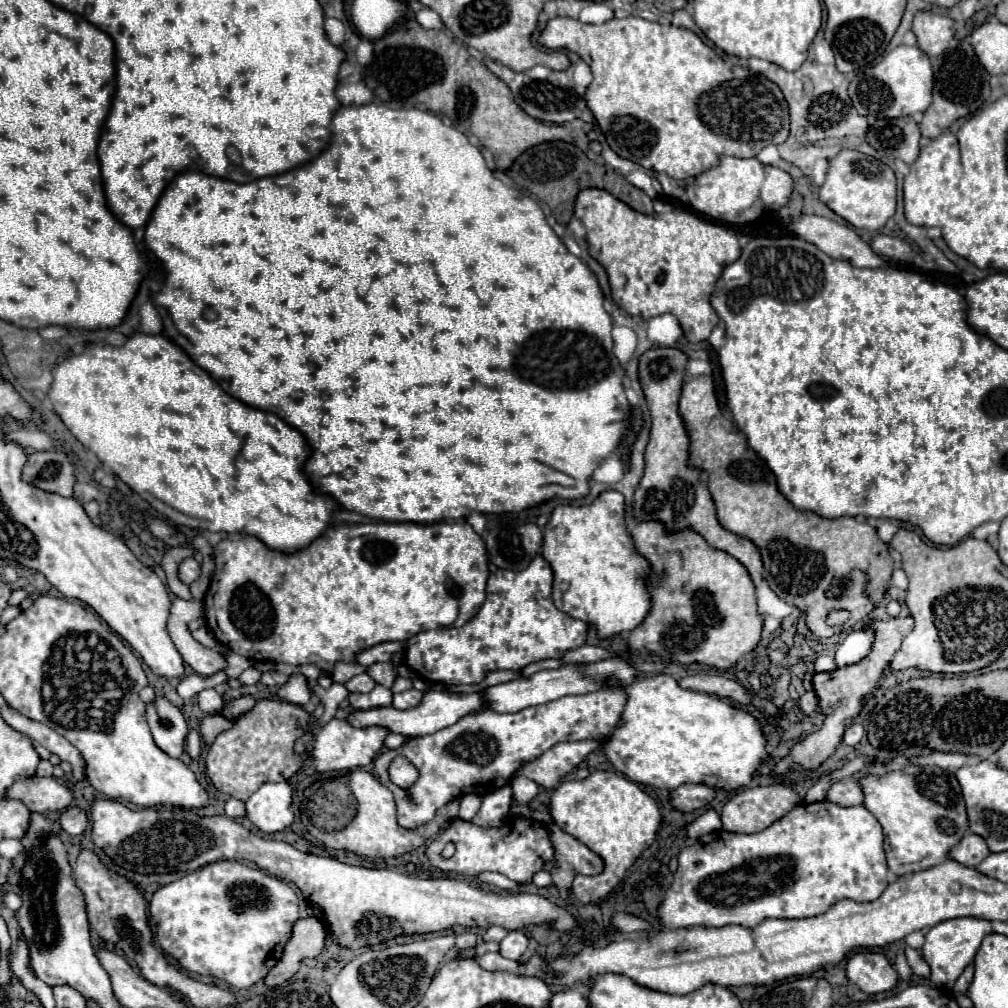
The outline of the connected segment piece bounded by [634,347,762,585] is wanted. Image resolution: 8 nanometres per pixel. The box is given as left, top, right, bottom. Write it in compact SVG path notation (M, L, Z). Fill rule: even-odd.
M654 347L640 357L638 373L646 401L652 411L652 431L650 443L646 447L646 471L634 493L634 515L638 521L658 519L666 525L668 531L692 527L714 549L722 549L736 557L748 569L754 585L760 585L762 559L758 547L750 539L734 535L718 523L716 507L708 491L708 475L706 471L690 465L690 437L678 411L680 393L686 379L686 363L688 355L674 347Z

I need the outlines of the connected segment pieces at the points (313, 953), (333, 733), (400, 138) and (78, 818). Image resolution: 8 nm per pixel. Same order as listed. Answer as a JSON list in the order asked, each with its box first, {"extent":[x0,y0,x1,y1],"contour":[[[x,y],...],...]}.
[{"extent":[264,919,326,983],"contour":[[[298,919],[280,961],[270,969],[264,983],[284,983],[298,973],[302,959],[318,957],[326,939],[326,927],[318,919]]]},{"extent":[310,719,390,773],"contour":[[[332,719],[328,721],[320,733],[314,739],[310,759],[316,767],[316,771],[326,773],[326,771],[352,771],[356,767],[366,767],[376,759],[382,749],[384,749],[384,739],[390,735],[390,729],[382,725],[372,725],[372,727],[354,727],[344,719]]]},{"extent":[146,103,630,523],"contour":[[[370,103],[370,105],[360,105],[360,107],[340,107],[332,119],[332,143],[330,147],[312,163],[304,165],[304,169],[300,167],[298,171],[286,171],[282,175],[274,175],[268,179],[256,179],[252,183],[246,185],[238,185],[232,183],[228,179],[218,179],[218,177],[210,177],[198,171],[186,171],[182,175],[178,175],[168,189],[164,191],[164,195],[160,197],[158,205],[152,211],[152,219],[146,225],[146,245],[148,249],[152,249],[156,253],[156,257],[162,261],[164,269],[166,269],[166,283],[162,287],[162,291],[158,295],[154,295],[154,305],[158,309],[158,313],[164,319],[164,331],[168,337],[174,339],[174,343],[180,343],[180,347],[184,347],[184,351],[188,351],[188,355],[192,355],[192,359],[196,359],[196,363],[200,363],[200,367],[204,367],[204,371],[208,371],[218,383],[220,387],[224,387],[224,391],[228,391],[228,395],[240,399],[242,403],[250,405],[250,407],[258,407],[262,411],[270,411],[274,415],[280,415],[280,419],[284,419],[288,425],[296,427],[306,441],[312,447],[312,457],[306,463],[306,473],[310,483],[314,485],[314,489],[318,493],[330,495],[334,501],[340,503],[340,507],[348,509],[348,511],[356,511],[360,515],[372,517],[372,519],[380,519],[380,521],[392,521],[392,523],[404,523],[404,521],[412,521],[412,523],[436,523],[436,521],[448,521],[448,517],[452,521],[458,519],[466,519],[470,513],[520,513],[524,509],[530,509],[538,503],[542,503],[544,499],[580,499],[584,495],[590,493],[590,479],[592,473],[596,471],[596,467],[614,455],[614,451],[618,449],[618,445],[624,439],[624,433],[630,427],[630,403],[626,399],[624,393],[624,367],[620,365],[620,361],[614,357],[612,347],[614,347],[614,339],[612,339],[612,317],[606,313],[604,309],[604,295],[602,289],[598,285],[596,275],[590,271],[590,267],[586,263],[582,263],[576,255],[572,255],[564,243],[560,241],[560,237],[552,231],[552,227],[546,223],[544,211],[542,207],[528,195],[504,185],[500,179],[496,179],[492,175],[492,171],[486,167],[486,161],[480,153],[478,147],[474,147],[468,137],[464,133],[460,133],[454,127],[448,127],[442,123],[440,117],[428,113],[428,111],[420,111],[420,109],[390,109],[382,103]]]},{"extent":[60,805,88,835],"contour":[[[70,805],[60,815],[60,825],[68,835],[80,835],[88,827],[88,813],[78,805]]]}]

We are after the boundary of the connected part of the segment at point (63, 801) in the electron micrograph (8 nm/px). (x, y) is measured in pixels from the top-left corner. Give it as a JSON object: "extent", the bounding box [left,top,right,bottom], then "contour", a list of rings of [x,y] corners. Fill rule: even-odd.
{"extent":[6,777,70,811],"contour":[[[26,777],[6,789],[6,799],[22,801],[30,811],[60,811],[70,805],[70,791],[54,777]]]}

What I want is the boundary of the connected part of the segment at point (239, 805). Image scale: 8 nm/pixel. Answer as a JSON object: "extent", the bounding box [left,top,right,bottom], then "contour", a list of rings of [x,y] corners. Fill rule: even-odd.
{"extent":[226,799,246,817],"contour":[[[228,799],[226,801],[226,815],[228,817],[244,817],[246,815],[246,809],[244,809],[244,803],[242,801],[238,801],[238,799]]]}

